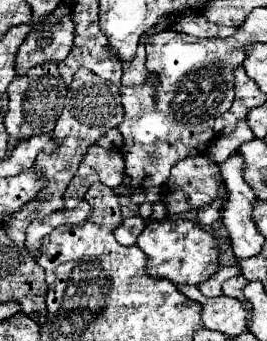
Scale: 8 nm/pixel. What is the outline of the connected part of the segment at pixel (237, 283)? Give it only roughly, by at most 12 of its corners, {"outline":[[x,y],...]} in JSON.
{"outline":[[243,275],[223,283],[223,293],[245,301],[243,287],[247,279]]}

